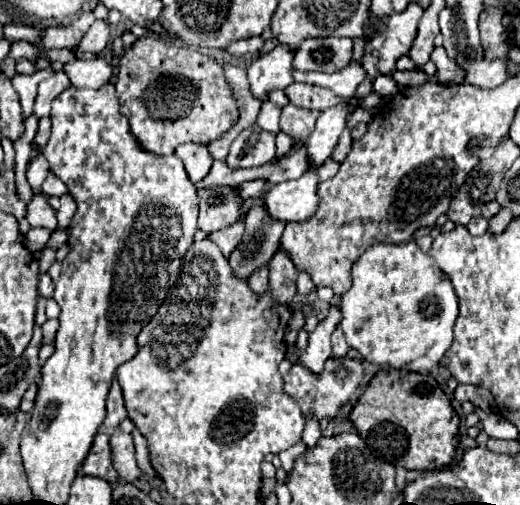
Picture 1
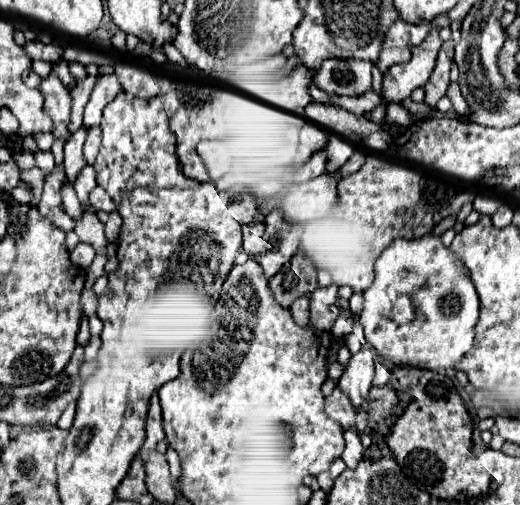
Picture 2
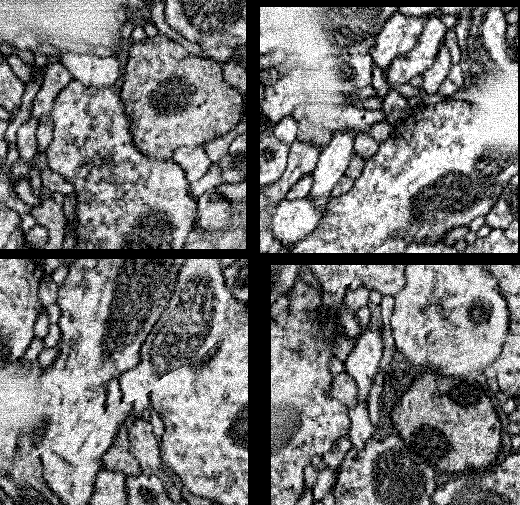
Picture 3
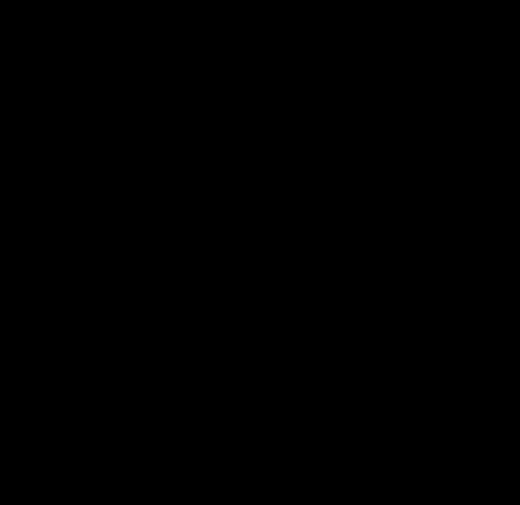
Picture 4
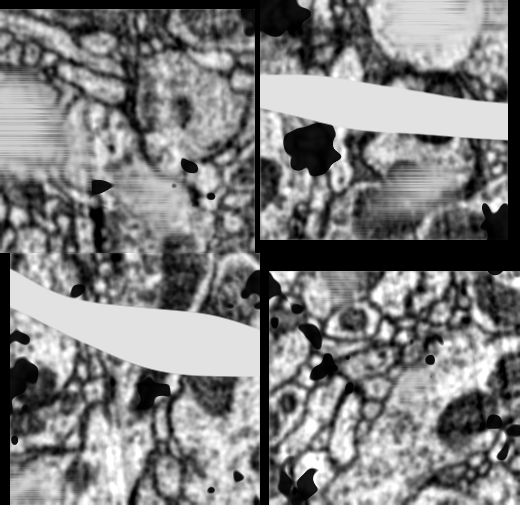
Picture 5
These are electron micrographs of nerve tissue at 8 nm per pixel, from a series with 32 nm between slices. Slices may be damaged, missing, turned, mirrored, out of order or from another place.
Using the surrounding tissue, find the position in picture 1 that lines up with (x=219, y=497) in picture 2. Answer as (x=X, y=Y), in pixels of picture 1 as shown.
(x=182, y=472)

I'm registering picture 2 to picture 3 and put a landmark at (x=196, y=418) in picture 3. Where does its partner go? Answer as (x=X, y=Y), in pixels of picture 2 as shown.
(x=210, y=449)

